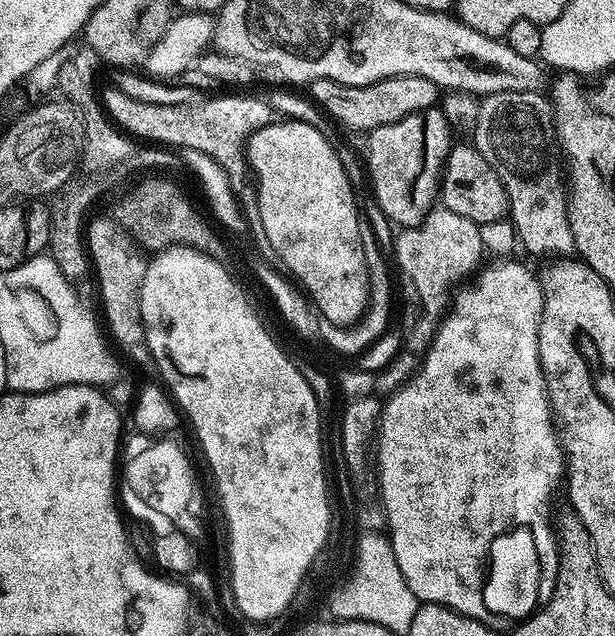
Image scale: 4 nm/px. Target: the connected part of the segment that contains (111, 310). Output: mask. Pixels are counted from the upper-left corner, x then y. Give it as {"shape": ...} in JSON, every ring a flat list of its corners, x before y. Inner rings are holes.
{"shape":[[108,216,105,217,97,217,93,222,90,220,87,225,87,252,92,272,95,275,97,272,97,285,101,288,101,309,105,312,106,321,104,324,111,341,113,336,112,344,118,350,121,348,135,364,149,367,153,365,153,357,147,347,147,335,141,314,141,288,147,257,127,230,122,229]]}

